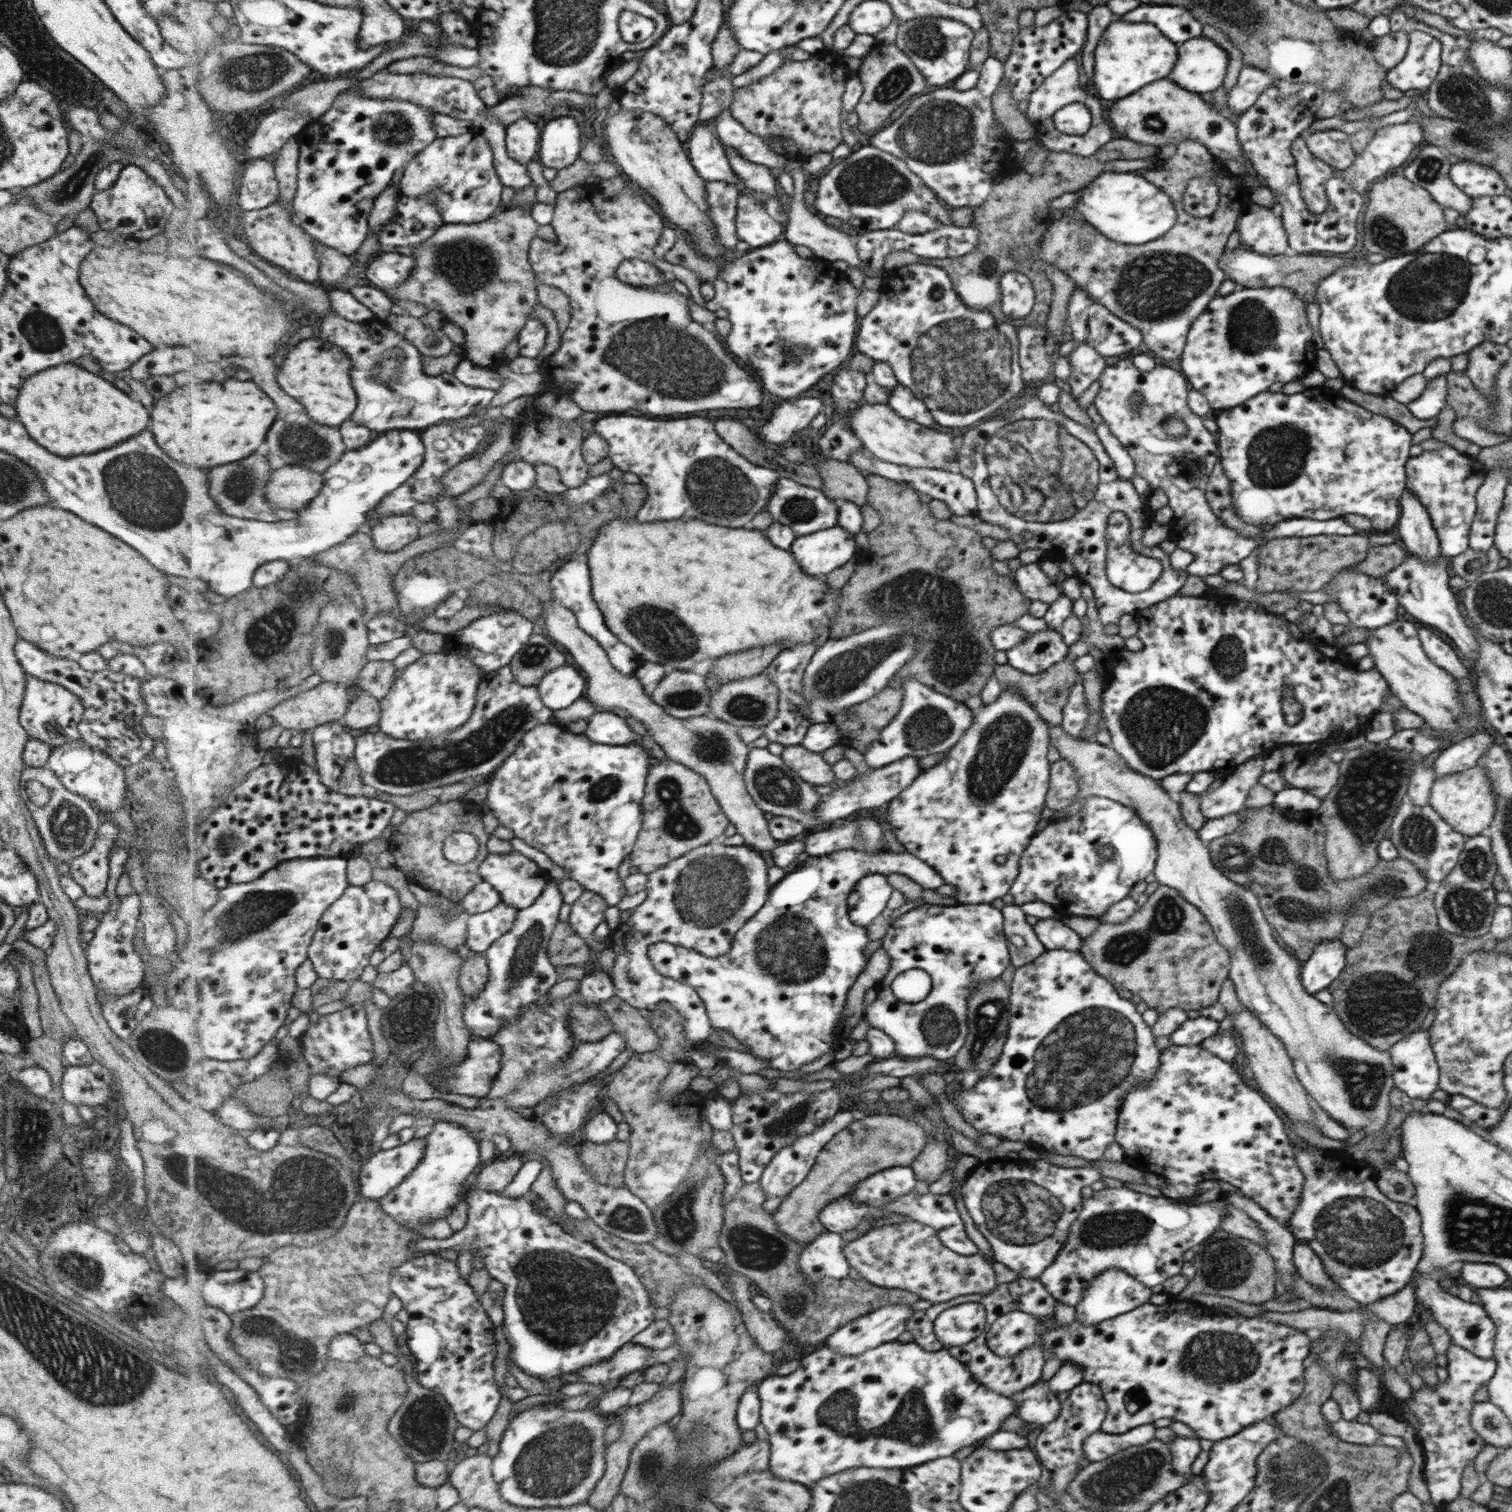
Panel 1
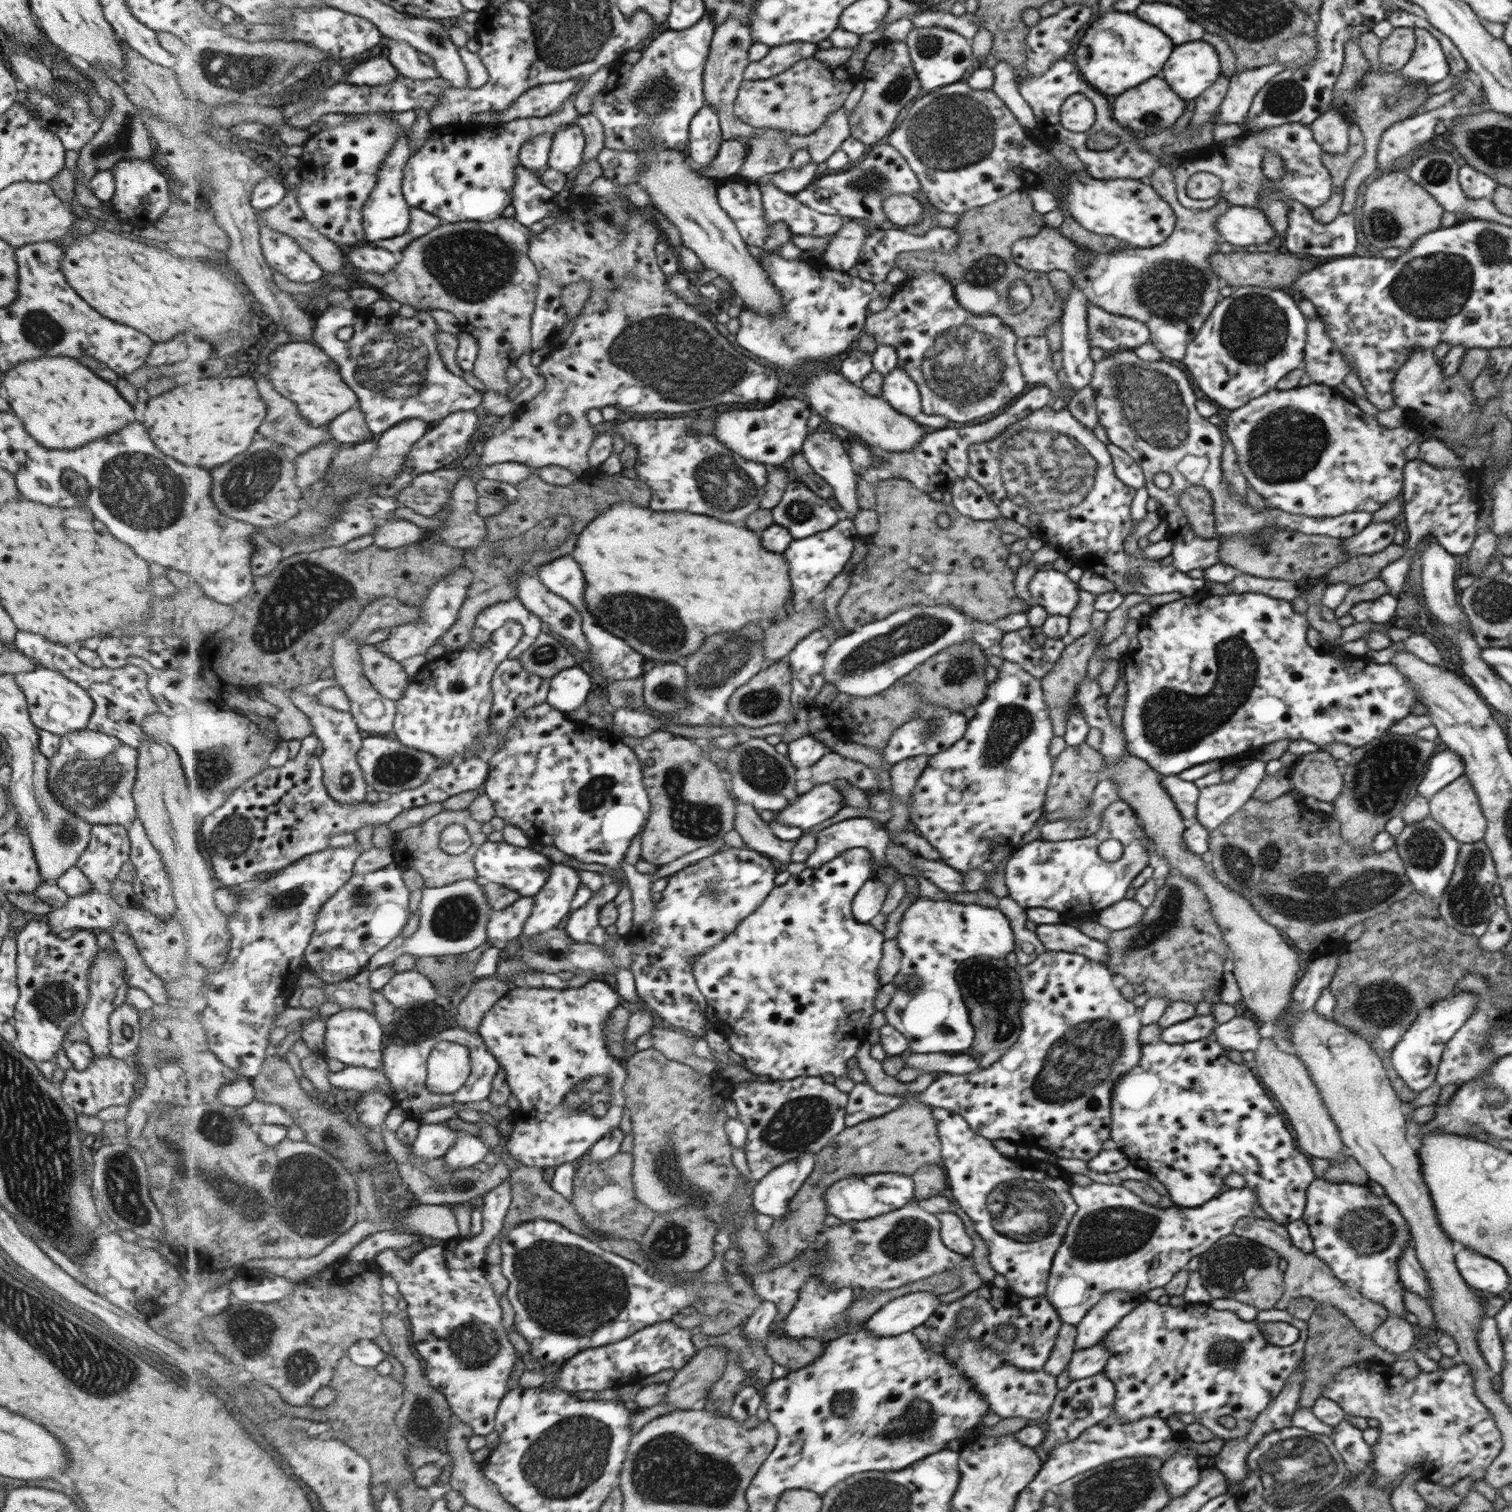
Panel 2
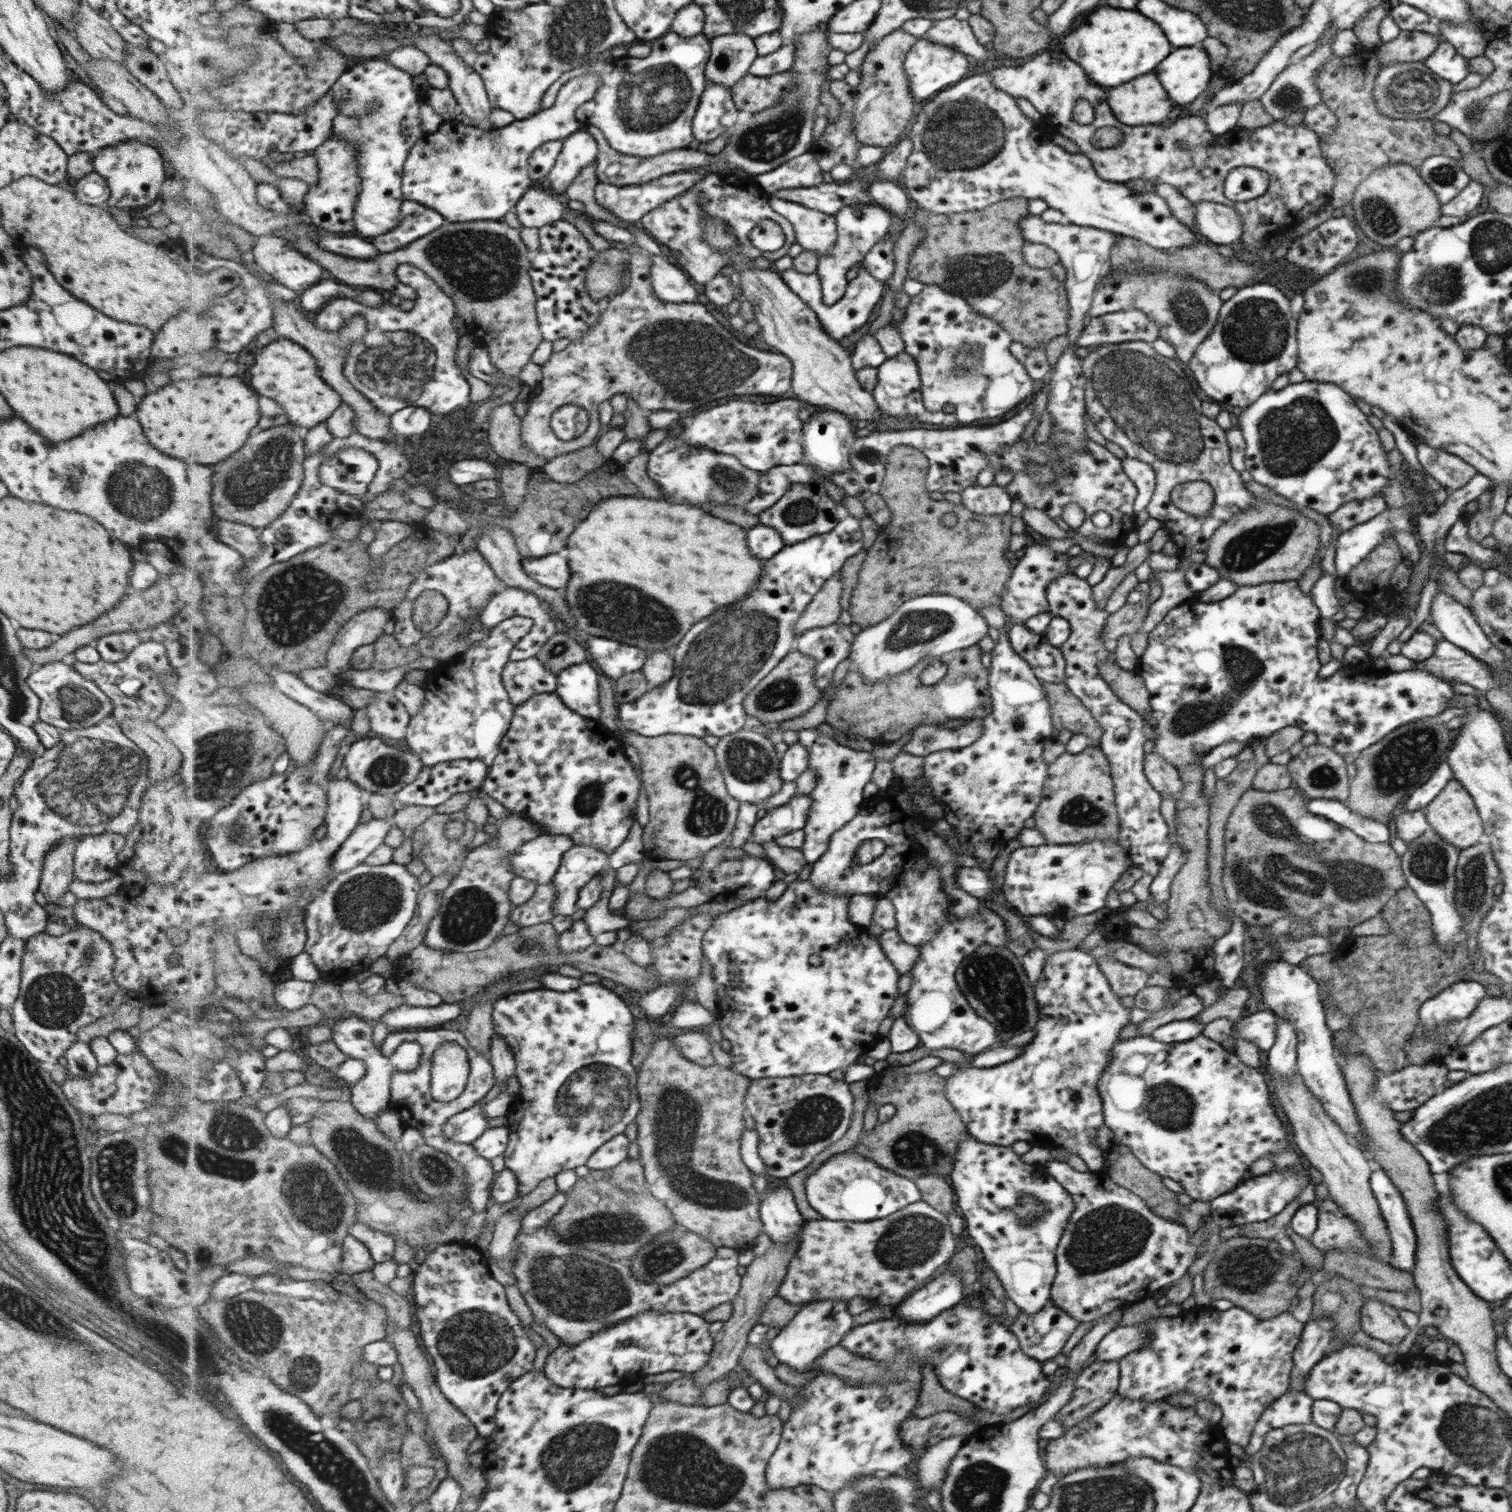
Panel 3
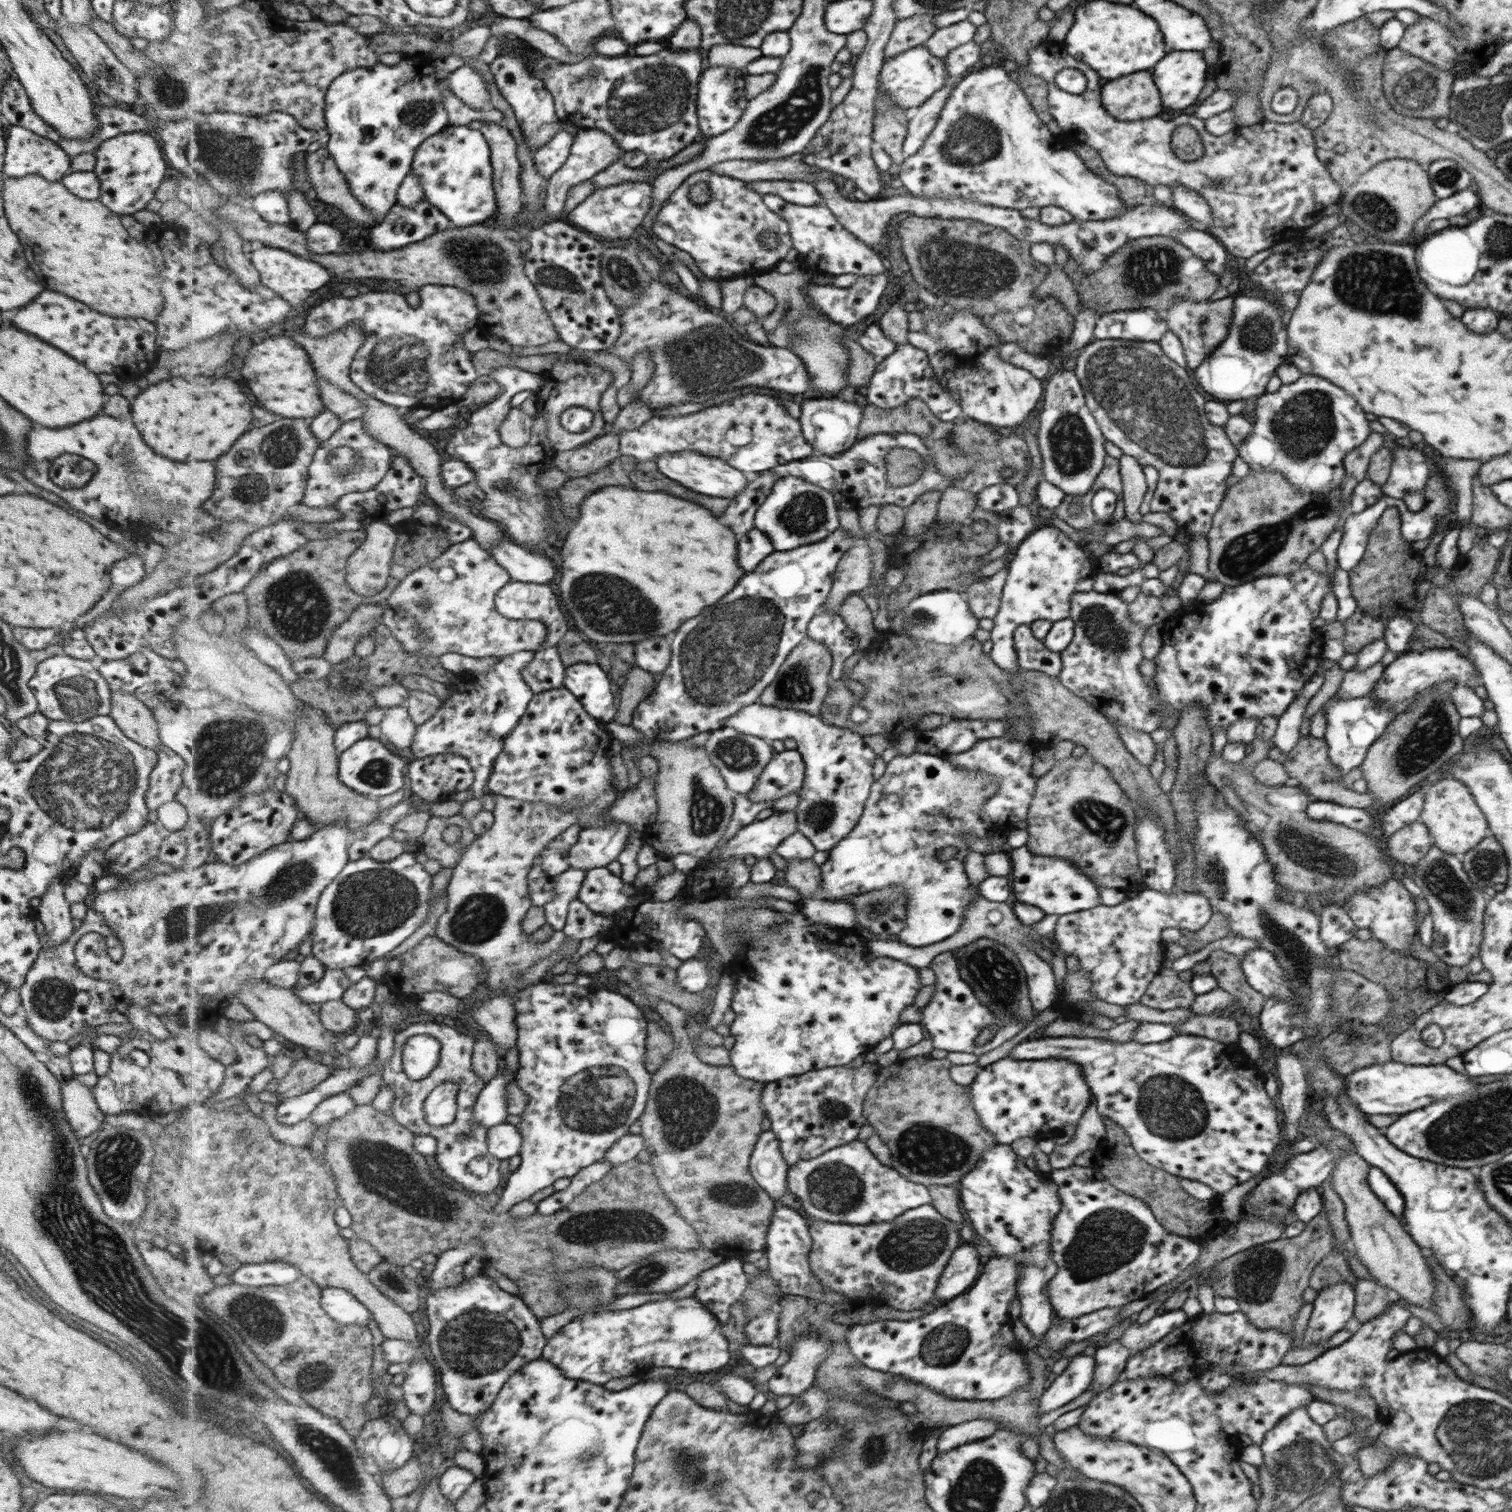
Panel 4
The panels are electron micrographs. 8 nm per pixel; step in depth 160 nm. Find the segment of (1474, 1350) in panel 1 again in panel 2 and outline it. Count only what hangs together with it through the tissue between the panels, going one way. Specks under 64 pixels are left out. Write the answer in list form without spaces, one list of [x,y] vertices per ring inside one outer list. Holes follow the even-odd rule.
[[[1407,1245],[1406,1250],[1398,1259],[1398,1275],[1406,1289],[1413,1294],[1418,1294],[1427,1300],[1430,1294],[1427,1275],[1416,1259],[1413,1246]],[[1493,1317],[1482,1318],[1477,1343],[1492,1374],[1499,1374],[1500,1370],[1504,1368],[1504,1356],[1501,1350],[1502,1342]]]

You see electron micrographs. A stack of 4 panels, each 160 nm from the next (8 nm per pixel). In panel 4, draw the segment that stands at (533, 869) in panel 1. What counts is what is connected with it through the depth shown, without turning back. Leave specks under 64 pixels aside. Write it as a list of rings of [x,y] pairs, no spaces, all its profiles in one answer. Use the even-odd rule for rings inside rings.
[[[573,824],[563,834],[559,834],[555,840],[551,840],[551,844],[547,844],[543,848],[537,861],[540,860],[544,872],[556,877],[572,868],[567,855],[563,854],[563,851],[577,842],[582,829],[583,827],[580,824]]]

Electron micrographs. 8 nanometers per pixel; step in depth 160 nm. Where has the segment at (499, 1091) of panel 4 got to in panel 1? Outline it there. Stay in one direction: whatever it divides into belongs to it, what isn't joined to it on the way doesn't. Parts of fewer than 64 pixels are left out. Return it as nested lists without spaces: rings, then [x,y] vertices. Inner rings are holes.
[[[427,1137],[411,1140],[408,1144],[394,1149],[381,1149],[372,1155],[364,1166],[357,1169],[360,1199],[363,1199],[363,1197],[382,1199],[401,1185],[403,1181],[406,1181],[419,1168],[419,1164],[423,1162],[423,1157],[426,1156],[426,1146]]]

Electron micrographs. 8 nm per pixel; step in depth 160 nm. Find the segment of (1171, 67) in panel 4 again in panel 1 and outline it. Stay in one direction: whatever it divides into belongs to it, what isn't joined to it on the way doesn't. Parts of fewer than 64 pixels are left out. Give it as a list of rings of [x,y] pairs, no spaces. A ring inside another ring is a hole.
[[[1199,36],[1179,44],[1179,60],[1169,74],[1185,90],[1209,94],[1221,85],[1227,68],[1227,54],[1215,42]]]

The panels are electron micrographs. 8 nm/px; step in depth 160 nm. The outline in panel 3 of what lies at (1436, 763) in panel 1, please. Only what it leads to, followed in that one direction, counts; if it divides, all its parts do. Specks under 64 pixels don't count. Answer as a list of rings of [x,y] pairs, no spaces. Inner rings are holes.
[[[1441,762],[1434,773],[1404,799],[1402,809],[1405,811],[1423,810],[1452,777],[1448,764]]]

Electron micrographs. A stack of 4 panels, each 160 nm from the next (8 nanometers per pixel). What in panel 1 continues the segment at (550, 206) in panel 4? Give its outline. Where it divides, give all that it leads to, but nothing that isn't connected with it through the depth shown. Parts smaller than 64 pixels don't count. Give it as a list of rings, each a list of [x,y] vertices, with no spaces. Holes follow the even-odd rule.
[[[571,116],[553,118],[543,128],[539,161],[542,166],[561,171],[580,159],[581,128]]]

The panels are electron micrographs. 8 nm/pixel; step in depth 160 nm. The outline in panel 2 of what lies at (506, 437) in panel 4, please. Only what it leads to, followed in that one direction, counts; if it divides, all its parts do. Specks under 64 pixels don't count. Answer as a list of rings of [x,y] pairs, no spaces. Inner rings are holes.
[[[515,217],[497,218],[495,221],[467,221],[444,223],[429,234],[414,240],[399,254],[399,264],[391,273],[376,274],[358,268],[357,274],[369,286],[381,294],[387,294],[400,304],[408,304],[414,309],[443,309],[452,312],[465,333],[472,334],[479,343],[479,354],[474,366],[474,375],[486,382],[487,390],[495,390],[501,395],[508,393],[506,377],[521,354],[533,352],[533,316],[536,309],[540,274],[538,267],[530,259],[531,230]]]

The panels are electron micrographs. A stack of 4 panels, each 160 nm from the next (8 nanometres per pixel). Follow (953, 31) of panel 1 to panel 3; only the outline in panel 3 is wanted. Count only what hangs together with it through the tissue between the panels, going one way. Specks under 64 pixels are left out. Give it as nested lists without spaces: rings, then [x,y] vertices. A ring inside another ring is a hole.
[[[920,37],[914,42],[913,48],[906,53],[905,71],[910,82],[911,94],[914,94],[916,100],[923,100],[931,94],[937,94],[941,88],[945,88],[949,82],[955,85],[955,82],[962,80],[967,72],[967,58],[963,53],[942,45],[931,42],[929,39]]]

